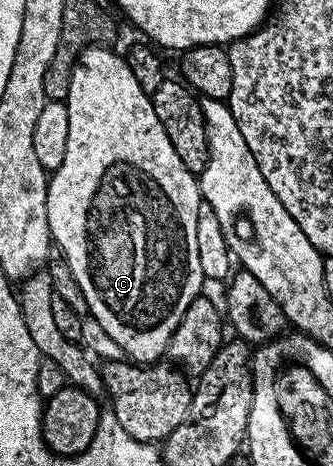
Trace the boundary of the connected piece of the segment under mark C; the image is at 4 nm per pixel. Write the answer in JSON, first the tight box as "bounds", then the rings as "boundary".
{"bounds":[47,47,203,363],"boundary":[[[90,47],[81,52],[81,56],[73,65],[73,74],[71,75],[71,91],[66,99],[65,106],[67,107],[67,155],[63,157],[63,163],[49,177],[49,190],[47,191],[47,223],[52,240],[59,248],[60,256],[64,257],[65,261],[71,267],[71,271],[75,275],[75,280],[79,282],[79,287],[83,287],[83,295],[87,295],[87,307],[89,308],[89,317],[99,323],[99,327],[103,327],[103,331],[107,331],[107,335],[111,335],[111,339],[115,339],[115,343],[119,343],[119,347],[123,347],[125,357],[132,359],[137,363],[157,363],[166,356],[169,348],[169,340],[171,335],[179,327],[179,323],[183,319],[183,315],[187,311],[187,307],[191,307],[193,300],[200,294],[202,275],[199,267],[199,243],[195,239],[195,227],[197,226],[197,216],[199,215],[199,207],[203,204],[201,200],[201,187],[198,178],[187,167],[183,167],[183,159],[179,159],[179,155],[175,155],[175,147],[171,147],[171,139],[167,139],[167,131],[163,131],[163,123],[159,123],[159,115],[155,115],[153,110],[153,102],[151,97],[144,93],[139,87],[139,82],[135,79],[131,67],[128,65],[126,58],[120,53],[112,53],[114,50],[109,47]]]}

